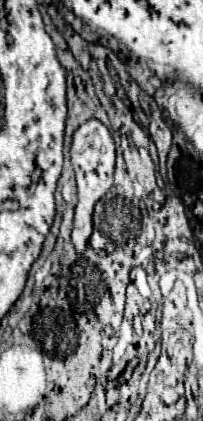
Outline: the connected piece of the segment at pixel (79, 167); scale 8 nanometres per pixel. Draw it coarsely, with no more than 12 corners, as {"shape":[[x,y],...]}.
{"shape":[[101,121],[73,133],[79,203],[71,239],[83,255],[93,207],[113,185],[115,143]]}

